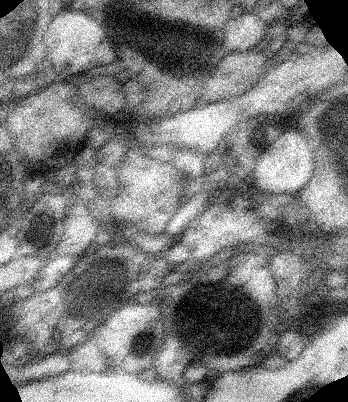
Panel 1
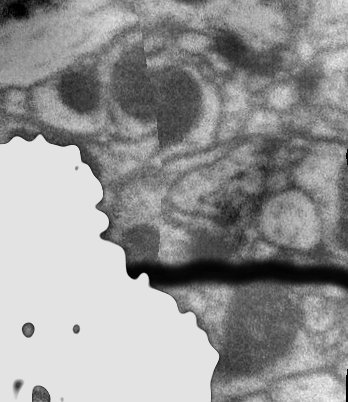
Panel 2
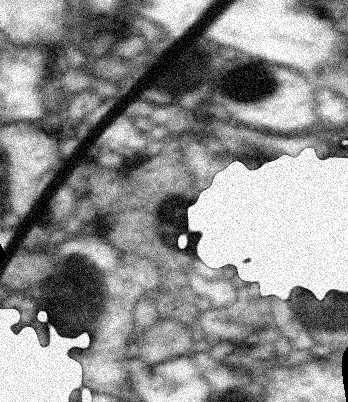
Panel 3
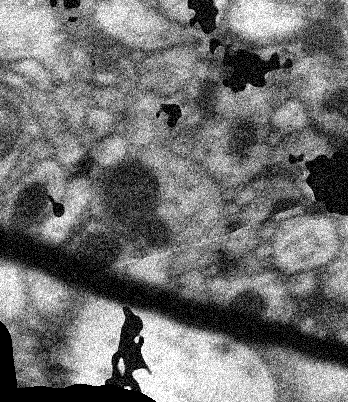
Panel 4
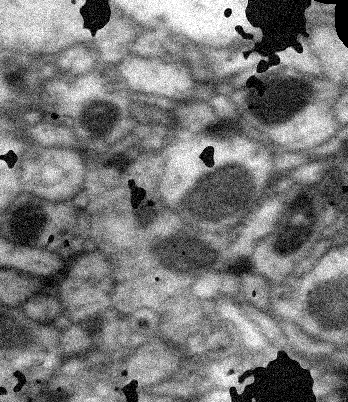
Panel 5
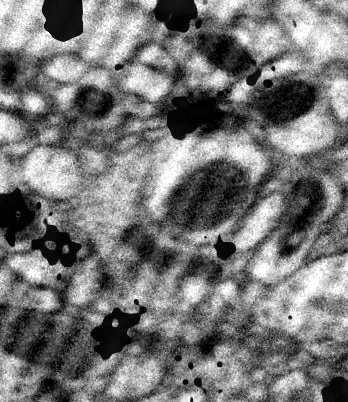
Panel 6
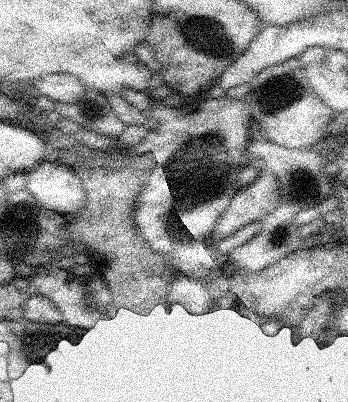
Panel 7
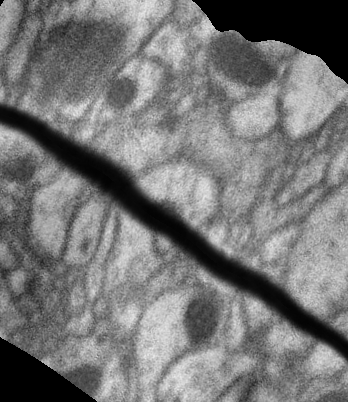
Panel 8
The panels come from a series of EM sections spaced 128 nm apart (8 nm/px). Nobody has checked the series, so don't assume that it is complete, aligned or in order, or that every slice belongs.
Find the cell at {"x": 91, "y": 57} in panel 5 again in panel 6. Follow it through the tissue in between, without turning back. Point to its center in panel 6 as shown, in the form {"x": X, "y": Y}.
{"x": 67, "y": 69}

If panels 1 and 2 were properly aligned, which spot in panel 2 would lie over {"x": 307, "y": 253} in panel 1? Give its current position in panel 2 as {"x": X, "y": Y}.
{"x": 266, "y": 125}

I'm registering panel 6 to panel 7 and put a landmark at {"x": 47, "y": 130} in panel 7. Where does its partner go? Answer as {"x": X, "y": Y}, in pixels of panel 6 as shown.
{"x": 38, "y": 116}

